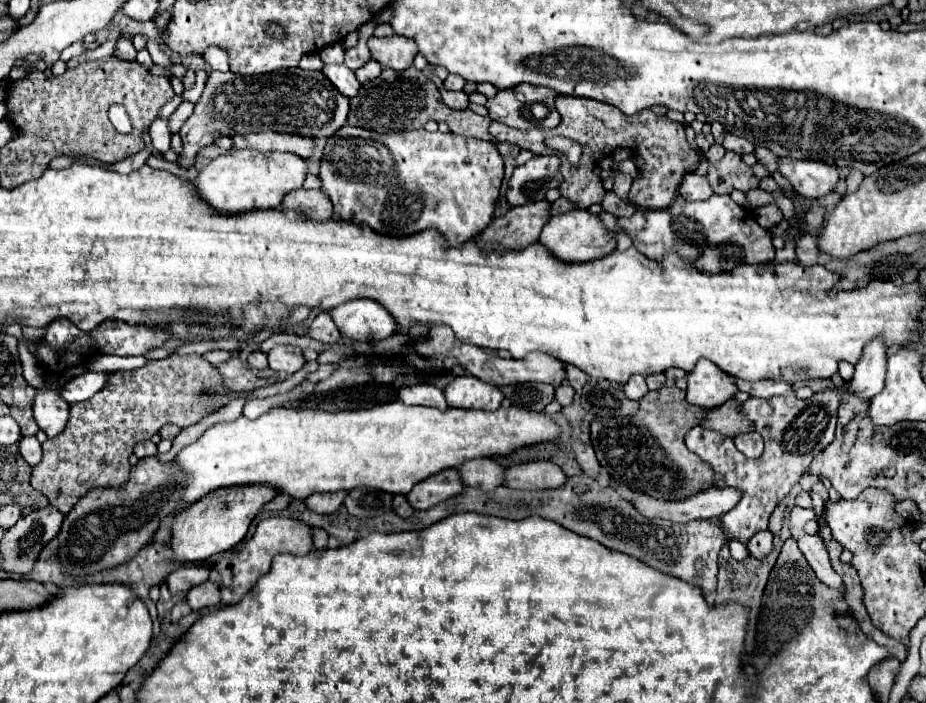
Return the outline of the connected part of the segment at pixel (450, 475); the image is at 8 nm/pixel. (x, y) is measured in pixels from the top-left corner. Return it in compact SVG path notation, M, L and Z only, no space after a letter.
M454 468L442 470L422 482L418 482L408 494L408 502L414 510L428 510L440 502L444 502L450 496L456 496L464 490L460 476Z

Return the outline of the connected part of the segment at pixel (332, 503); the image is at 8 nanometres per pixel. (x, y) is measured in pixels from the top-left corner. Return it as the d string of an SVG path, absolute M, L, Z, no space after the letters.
M348 492L312 494L312 496L308 496L306 504L308 504L308 508L310 508L310 510L314 510L316 514L332 514L332 512L336 512L336 510L342 506L342 502L344 502L346 494L348 494Z

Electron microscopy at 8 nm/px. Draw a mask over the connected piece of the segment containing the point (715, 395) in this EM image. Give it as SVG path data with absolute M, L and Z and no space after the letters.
M700 360L696 368L686 376L688 388L686 388L686 400L700 408L716 408L730 400L736 394L734 378L722 372L714 362Z

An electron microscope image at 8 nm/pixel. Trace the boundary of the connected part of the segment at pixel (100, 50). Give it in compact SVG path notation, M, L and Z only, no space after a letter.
M118 34L116 38L110 38L110 40L106 40L104 44L100 44L96 50L90 50L90 52L86 52L84 56L72 58L72 60L68 62L68 68L70 68L70 66L74 66L74 64L78 64L78 62L82 62L82 60L96 60L96 58L108 58L108 56L112 56L112 54L114 54L114 48L116 48L116 42L118 42L118 38L122 38L122 36Z

